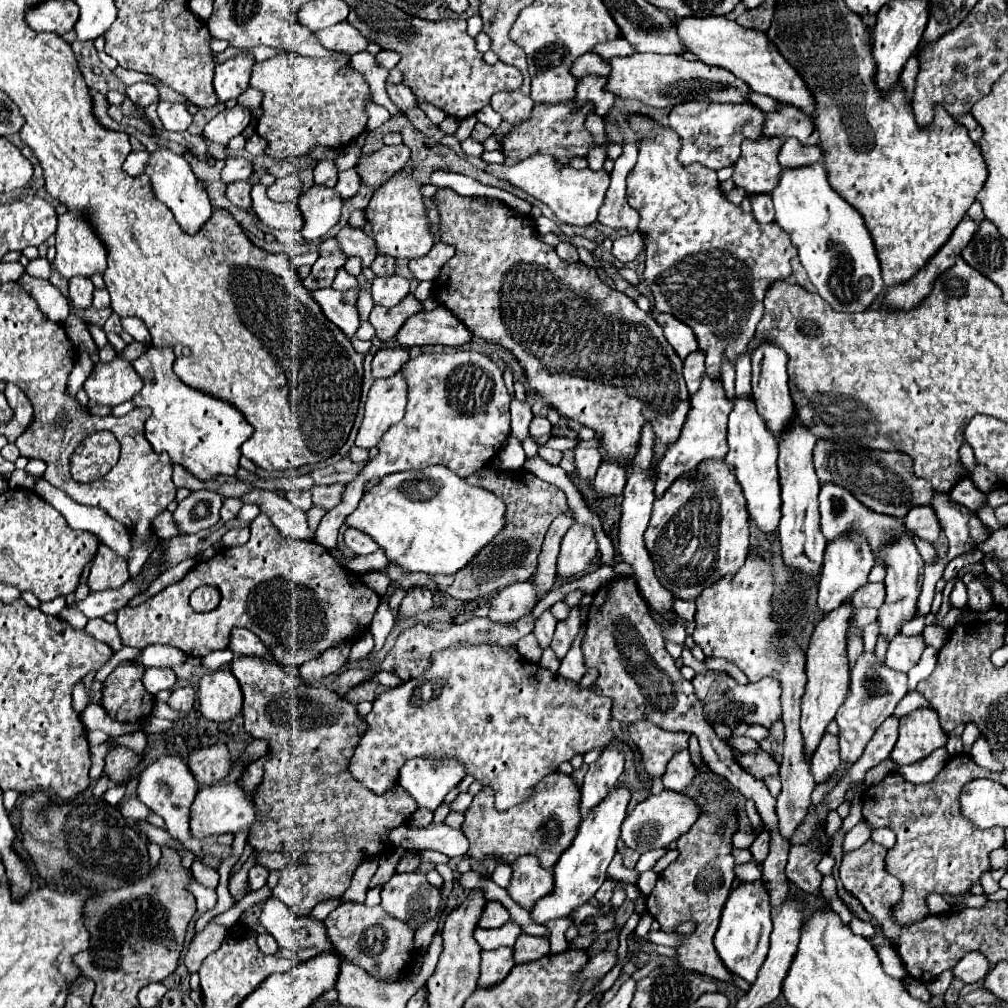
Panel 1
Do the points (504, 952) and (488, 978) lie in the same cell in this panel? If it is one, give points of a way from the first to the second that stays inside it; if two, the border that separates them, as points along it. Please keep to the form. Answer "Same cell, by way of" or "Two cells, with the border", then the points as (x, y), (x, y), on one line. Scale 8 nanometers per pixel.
Same cell, by way of (494, 965)

